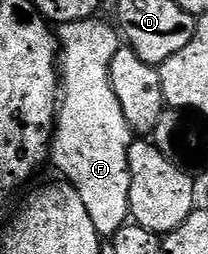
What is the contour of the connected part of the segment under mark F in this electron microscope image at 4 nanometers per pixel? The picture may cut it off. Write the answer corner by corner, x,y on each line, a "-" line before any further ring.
94,18
56,25
61,90
57,122
53,130
51,164
54,164
65,175
62,177
72,184
75,190
79,190
79,198
83,198
83,206
87,206
87,214
91,214
91,222
95,222
95,230
99,235
102,238
112,238
130,219
129,146
131,129
127,118
123,118
123,110
119,107
119,98
115,98
115,90
111,90
111,74
109,73
111,58
115,58
117,51
123,47
123,40
112,23
109,25
107,21
101,19

